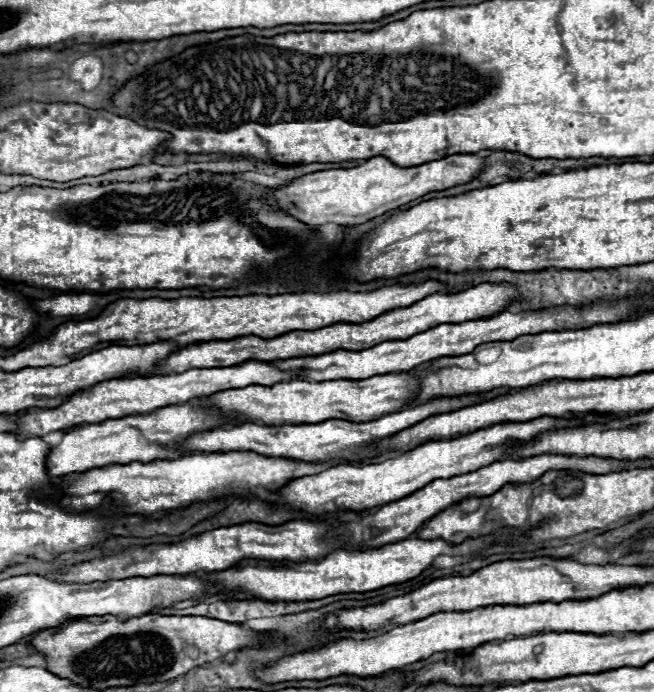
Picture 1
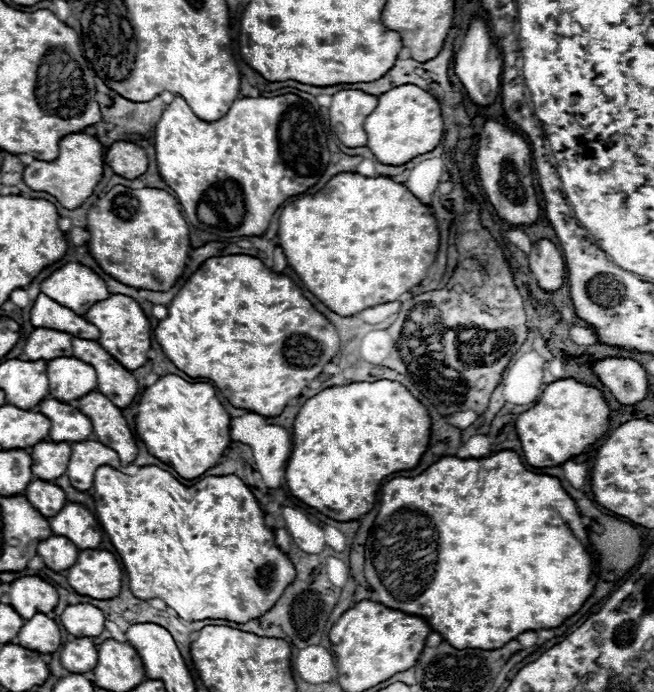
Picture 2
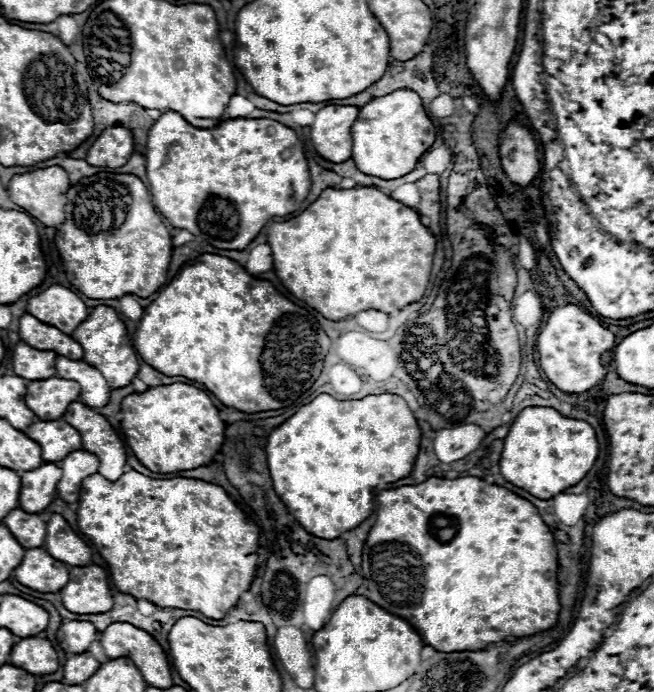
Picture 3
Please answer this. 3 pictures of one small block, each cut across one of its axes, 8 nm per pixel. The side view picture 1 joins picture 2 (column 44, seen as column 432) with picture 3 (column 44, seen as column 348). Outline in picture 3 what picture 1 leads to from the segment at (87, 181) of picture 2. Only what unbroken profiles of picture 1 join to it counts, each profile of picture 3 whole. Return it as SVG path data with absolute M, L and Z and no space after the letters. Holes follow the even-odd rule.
M50 166L50 168L44 168L44 170L16 174L8 184L8 194L10 194L14 204L22 206L30 216L40 220L44 226L60 226L66 220L64 206L68 202L68 198L66 198L68 188L70 188L68 172L60 166Z

